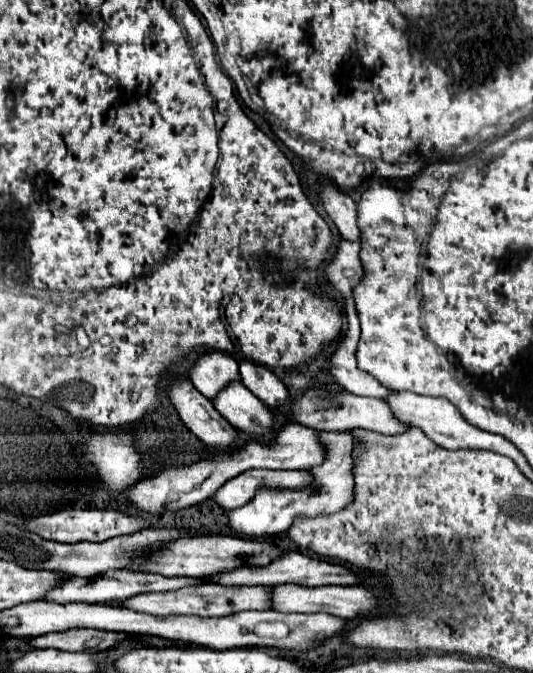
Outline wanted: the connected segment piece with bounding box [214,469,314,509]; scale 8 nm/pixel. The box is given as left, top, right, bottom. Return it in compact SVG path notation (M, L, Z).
M250 469L242 475L226 481L214 495L224 509L238 509L250 503L258 489L290 489L304 491L314 487L314 475L310 471L270 471Z

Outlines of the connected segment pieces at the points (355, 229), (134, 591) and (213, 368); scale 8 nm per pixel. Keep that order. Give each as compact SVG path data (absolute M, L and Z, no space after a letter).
M326 185L322 189L322 201L324 201L326 213L336 223L342 239L352 241L352 243L360 243L362 233L360 233L360 227L358 227L356 203L346 193L334 189L332 185Z
M110 571L110 575L98 575L98 579L66 579L62 581L62 587L56 587L46 595L46 601L56 603L112 603L112 601L126 601L140 593L150 591L176 591L182 587L192 585L204 585L206 579L194 579L194 577L164 577L158 573L138 573L138 571Z
M216 351L200 355L190 369L190 379L206 399L214 401L220 389L234 381L240 381L238 361L226 353Z

